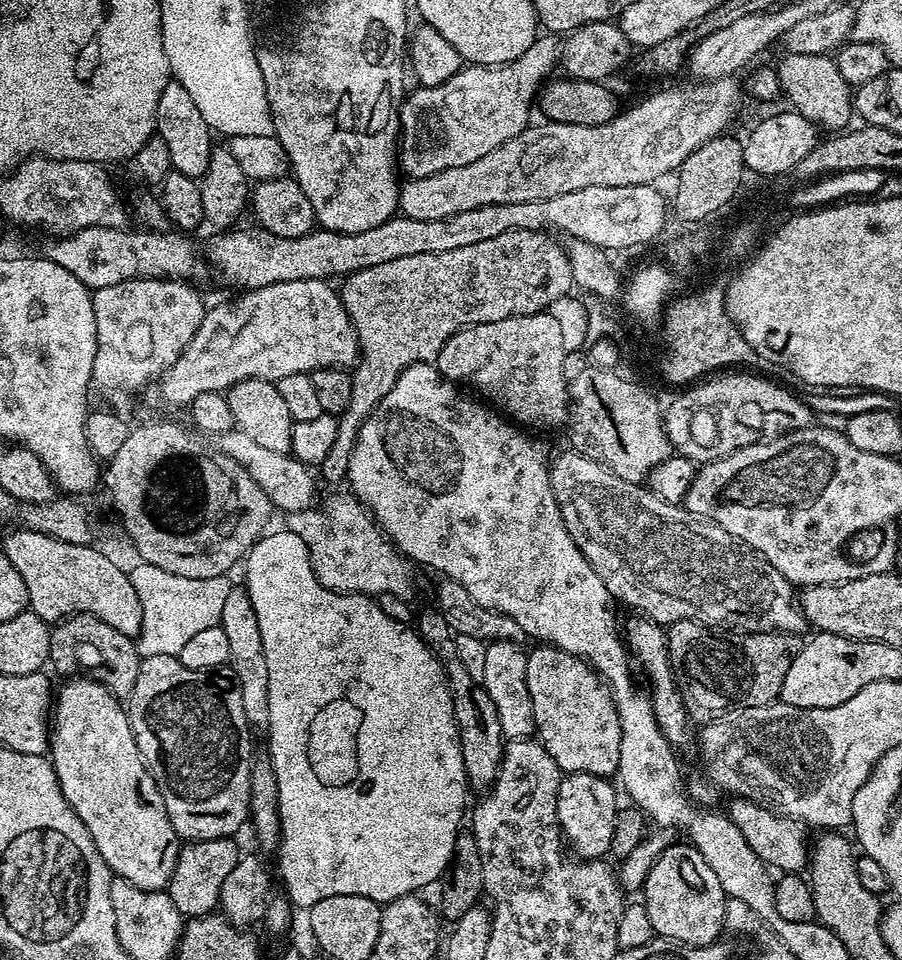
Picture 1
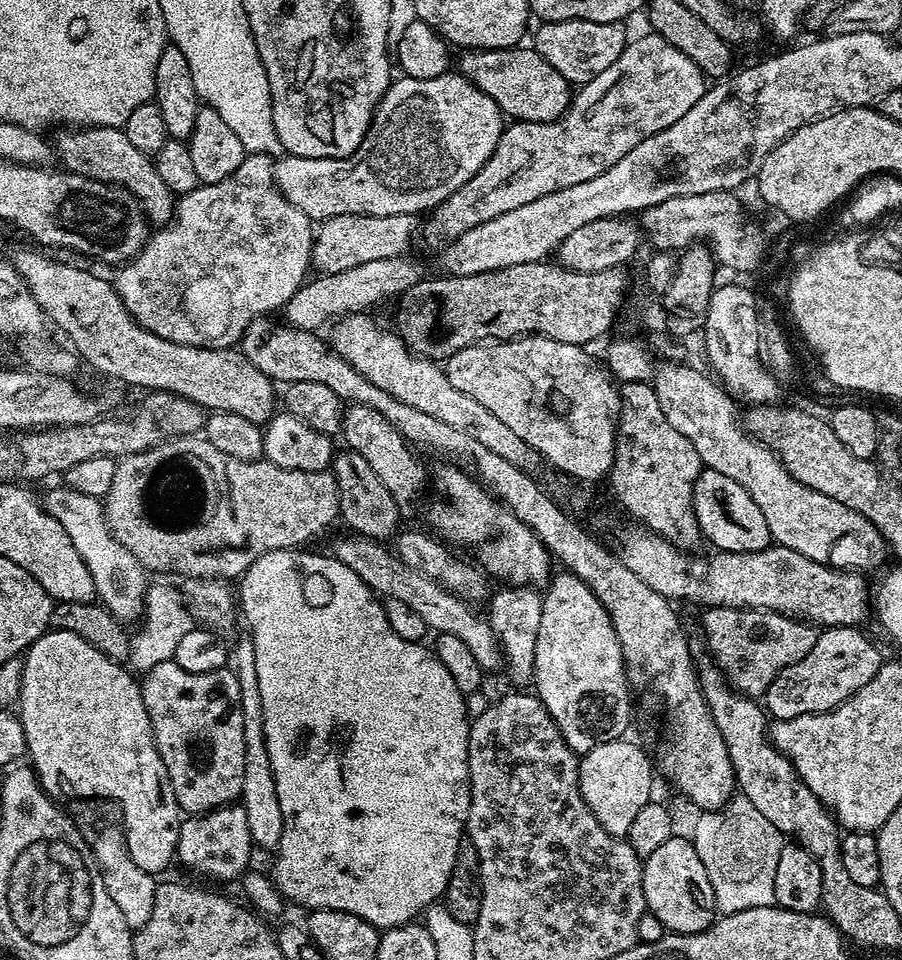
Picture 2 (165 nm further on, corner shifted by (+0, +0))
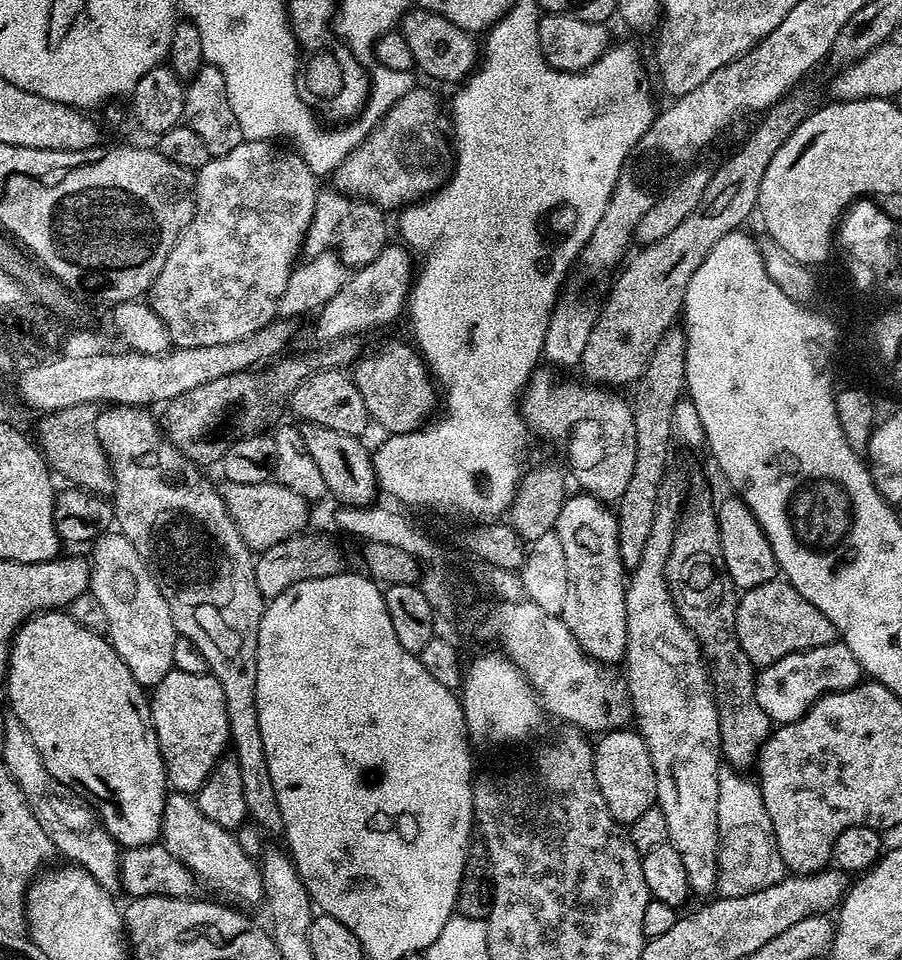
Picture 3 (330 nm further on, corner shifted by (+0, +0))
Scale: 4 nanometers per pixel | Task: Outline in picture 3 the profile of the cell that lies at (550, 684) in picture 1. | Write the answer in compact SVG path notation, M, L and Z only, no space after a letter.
M569 495L558 513L554 531L566 558L568 589L562 618L586 655L601 664L616 666L626 650L626 569L618 550L616 513L596 496Z

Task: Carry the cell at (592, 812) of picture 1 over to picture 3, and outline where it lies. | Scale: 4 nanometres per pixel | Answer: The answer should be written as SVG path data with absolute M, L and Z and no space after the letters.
M613 730L603 733L595 741L592 757L594 774L598 778L598 790L606 798L606 806L617 824L627 826L656 804L656 775L650 750L639 731Z

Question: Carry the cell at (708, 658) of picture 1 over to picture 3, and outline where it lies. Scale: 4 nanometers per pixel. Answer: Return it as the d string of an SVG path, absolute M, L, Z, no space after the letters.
M783 578L770 582L762 582L762 586L754 586L739 593L736 602L736 633L738 642L742 642L742 650L746 650L746 658L757 666L773 664L786 654L805 652L818 646L837 643L836 628L814 606L814 602L806 602L798 590Z

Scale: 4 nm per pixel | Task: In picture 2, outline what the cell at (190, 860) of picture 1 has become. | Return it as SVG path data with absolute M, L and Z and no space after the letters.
M233 802L213 812L192 814L181 823L176 847L176 860L184 868L189 868L196 876L205 876L208 880L239 881L249 867L248 859L254 853L254 845L250 838L250 826L246 823L246 810L239 803Z

